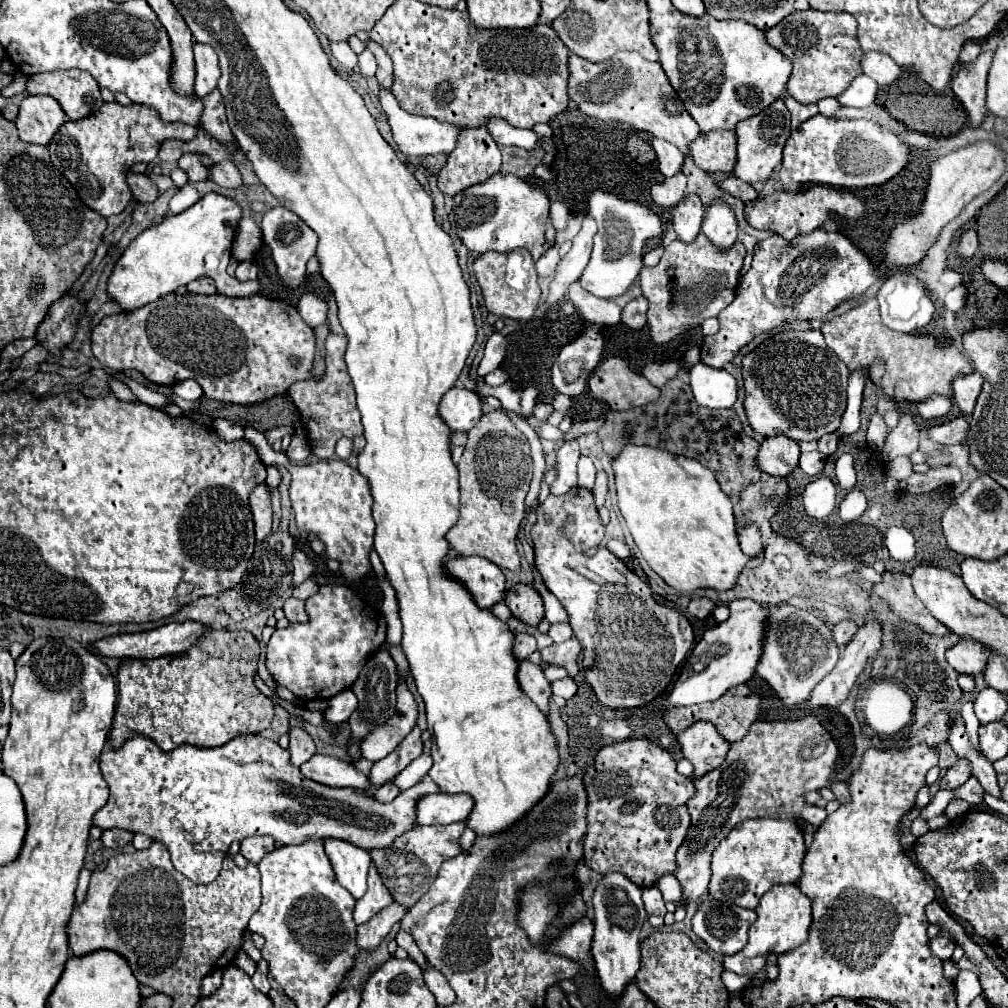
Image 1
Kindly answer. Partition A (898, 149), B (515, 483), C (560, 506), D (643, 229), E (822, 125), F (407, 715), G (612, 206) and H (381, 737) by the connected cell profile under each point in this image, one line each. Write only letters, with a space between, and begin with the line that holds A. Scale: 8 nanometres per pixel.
A E
B
C
D G
F H

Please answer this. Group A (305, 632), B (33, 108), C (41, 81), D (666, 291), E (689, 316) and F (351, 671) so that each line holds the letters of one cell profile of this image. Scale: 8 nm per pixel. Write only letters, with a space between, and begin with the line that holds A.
A F
B
C
D E

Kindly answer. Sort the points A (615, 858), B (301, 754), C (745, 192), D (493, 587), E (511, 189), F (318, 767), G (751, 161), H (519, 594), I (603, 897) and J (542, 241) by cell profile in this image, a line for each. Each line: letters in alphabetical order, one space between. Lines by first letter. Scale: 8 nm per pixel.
A
B
C
D
E J
F
G
H
I

